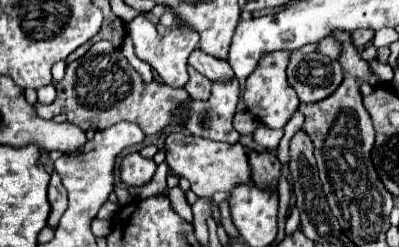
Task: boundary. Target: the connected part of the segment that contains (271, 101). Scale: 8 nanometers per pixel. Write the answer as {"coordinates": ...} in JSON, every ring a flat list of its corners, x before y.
{"coordinates":[[275,50,275,52,263,54,261,60,257,62,257,68,249,74,241,94,243,104,269,128,283,128,299,106,297,92,287,82,287,64,293,52,295,50]]}

